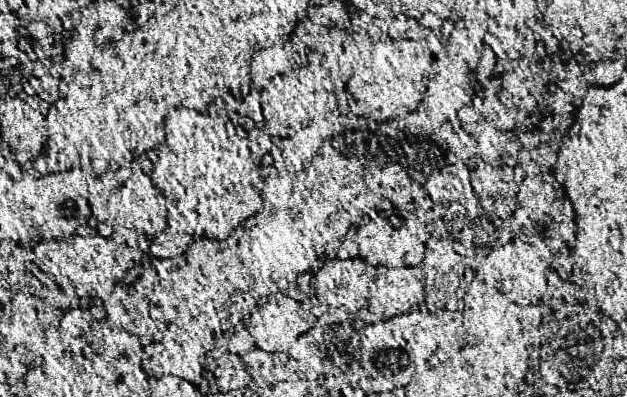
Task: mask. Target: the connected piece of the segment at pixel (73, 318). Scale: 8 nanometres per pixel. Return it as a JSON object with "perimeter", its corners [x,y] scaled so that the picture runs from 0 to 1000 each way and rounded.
{"perimeter":[[[118,771],[112,781],[102,786],[99,806],[96,806],[96,821],[105,841],[112,846],[128,846],[131,836],[137,836],[144,826],[144,811],[147,811],[147,796],[140,781],[128,776],[128,771]]]}

